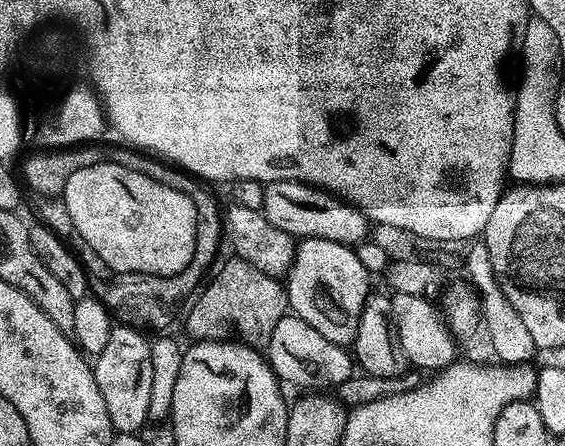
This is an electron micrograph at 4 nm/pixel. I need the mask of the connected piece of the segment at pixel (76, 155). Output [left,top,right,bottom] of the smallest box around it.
[21,145,209,206]

